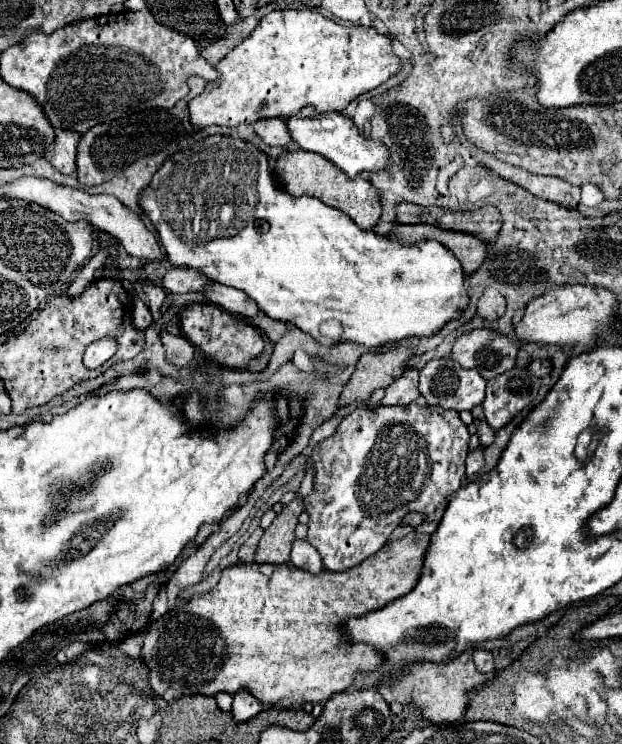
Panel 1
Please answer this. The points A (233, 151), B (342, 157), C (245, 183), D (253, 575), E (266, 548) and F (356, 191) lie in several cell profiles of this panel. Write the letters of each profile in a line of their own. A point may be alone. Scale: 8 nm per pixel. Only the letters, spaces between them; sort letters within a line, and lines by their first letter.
A C
B
D
E
F

